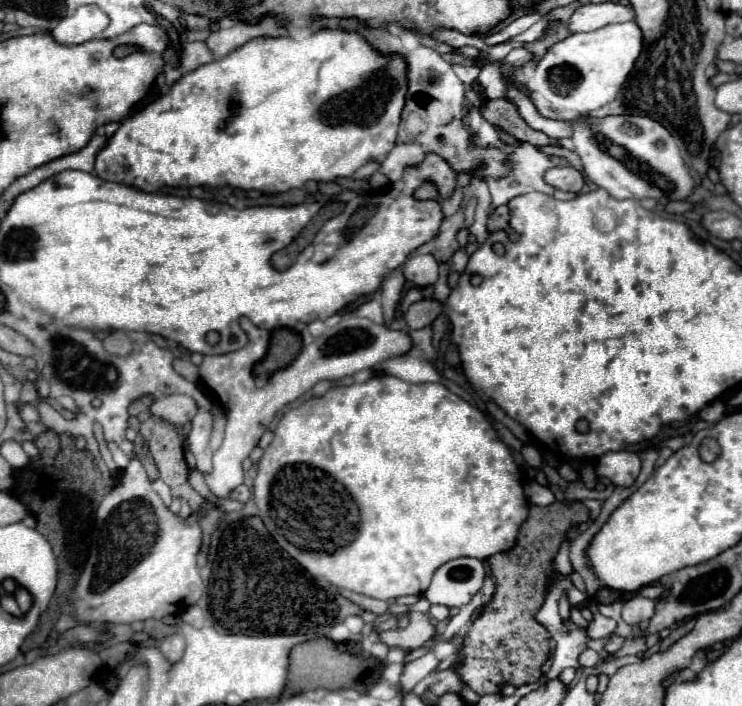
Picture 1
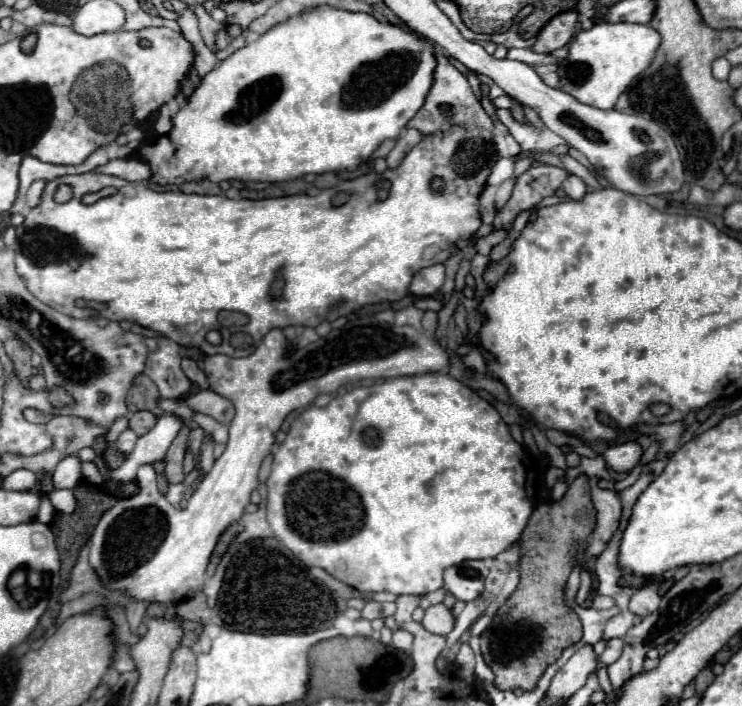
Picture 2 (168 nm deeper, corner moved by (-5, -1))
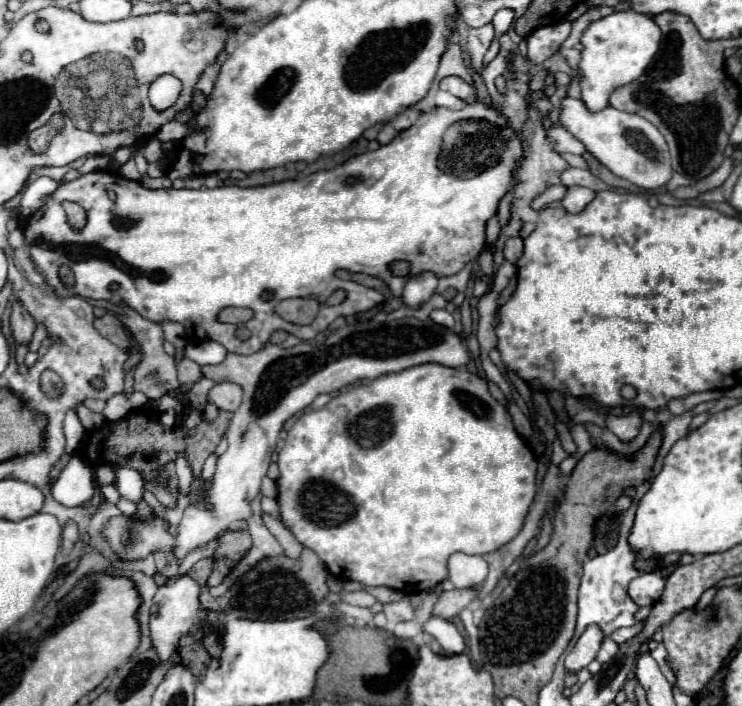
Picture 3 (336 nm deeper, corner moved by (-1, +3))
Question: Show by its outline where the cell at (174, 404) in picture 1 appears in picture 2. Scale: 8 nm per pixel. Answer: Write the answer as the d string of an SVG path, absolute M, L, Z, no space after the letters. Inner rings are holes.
M198 391L190 397L186 397L186 405L196 411L196 413L204 413L214 417L220 423L230 423L234 417L234 407L230 405L230 401L226 401L224 397L220 397L214 391Z

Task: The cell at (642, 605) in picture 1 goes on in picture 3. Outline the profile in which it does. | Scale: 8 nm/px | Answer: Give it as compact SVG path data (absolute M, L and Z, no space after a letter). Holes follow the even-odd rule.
M640 573L628 587L630 597L634 599L634 603L638 603L640 607L644 605L654 605L662 591L664 591L664 577L660 573Z

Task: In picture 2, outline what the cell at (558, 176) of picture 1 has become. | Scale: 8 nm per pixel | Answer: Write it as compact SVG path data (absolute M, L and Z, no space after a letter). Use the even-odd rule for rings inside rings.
M568 175L562 183L562 189L570 199L582 199L586 195L586 183L576 175Z

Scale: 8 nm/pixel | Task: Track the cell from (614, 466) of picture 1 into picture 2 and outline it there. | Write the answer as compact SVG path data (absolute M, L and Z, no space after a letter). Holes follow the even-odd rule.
M628 441L622 445L612 445L604 451L606 465L616 473L630 473L642 457L642 447L636 441Z

